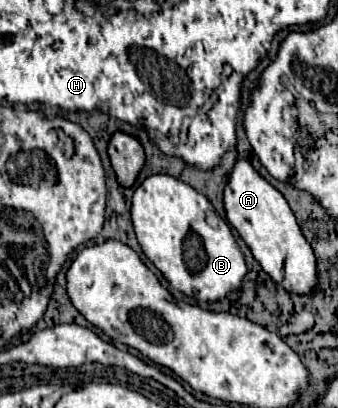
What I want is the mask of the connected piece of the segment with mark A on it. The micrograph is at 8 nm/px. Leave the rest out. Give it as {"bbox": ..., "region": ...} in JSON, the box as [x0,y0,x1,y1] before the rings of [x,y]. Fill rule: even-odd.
{"bbox":[223,158,317,294],"region":[[[247,158],[235,160],[235,166],[223,188],[225,214],[231,226],[241,234],[241,238],[251,248],[255,260],[261,268],[285,290],[305,294],[317,288],[315,280],[315,254],[309,242],[303,238],[293,212],[289,210],[283,194],[275,190]]]}

